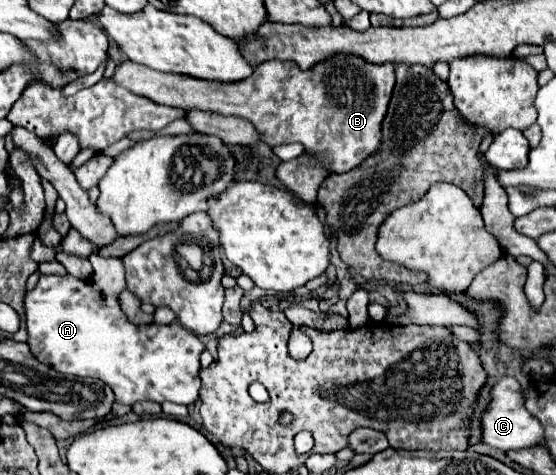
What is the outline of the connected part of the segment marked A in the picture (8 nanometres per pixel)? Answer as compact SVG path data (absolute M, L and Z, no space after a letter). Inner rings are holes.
M97 252L91 256L93 276L79 280L73 276L41 276L37 286L25 296L27 312L27 330L29 346L41 362L53 366L61 374L73 376L91 376L109 384L115 392L115 400L121 404L135 404L139 400L153 402L175 402L175 404L193 404L199 398L199 356L203 352L203 342L183 328L181 324L169 326L135 326L131 324L119 308L117 296L125 290L125 270L119 258L103 258Z

